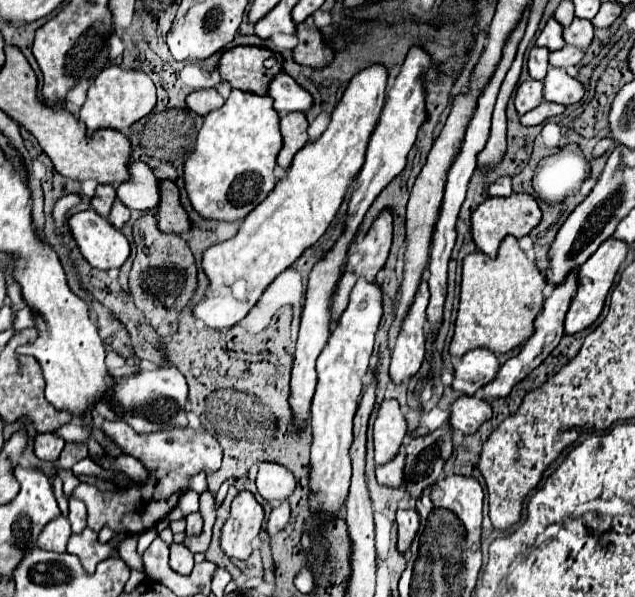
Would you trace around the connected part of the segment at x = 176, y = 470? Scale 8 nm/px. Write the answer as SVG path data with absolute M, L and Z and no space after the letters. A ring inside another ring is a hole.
M103 422L101 426L103 434L107 438L111 438L113 444L117 444L121 448L123 454L129 454L133 458L137 458L145 470L149 472L147 480L141 484L141 486L129 486L120 490L107 490L107 492L101 492L100 489L95 486L87 486L85 483L79 484L73 492L75 498L83 500L85 506L87 506L87 526L95 532L99 532L103 526L109 526L113 532L117 534L141 534L149 528L153 528L159 520L163 520L179 502L179 498L189 490L189 478L203 472L205 474L211 474L211 472L217 472L221 468L221 446L219 442L207 432L207 430L193 430L193 428L169 428L169 430L161 430L161 432L151 432L151 434L137 434L133 428L129 428L127 424L123 422Z

